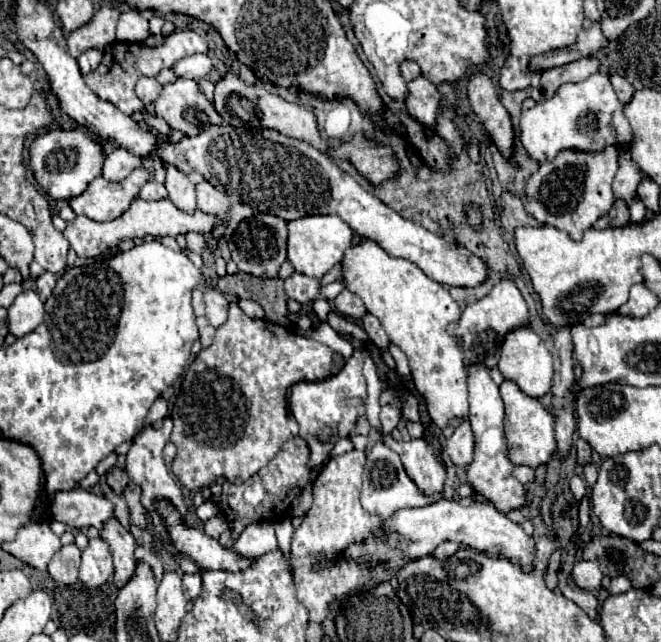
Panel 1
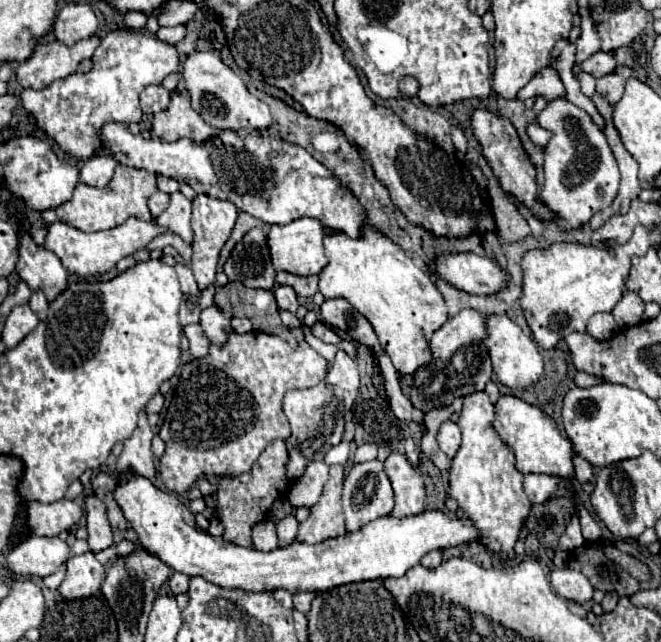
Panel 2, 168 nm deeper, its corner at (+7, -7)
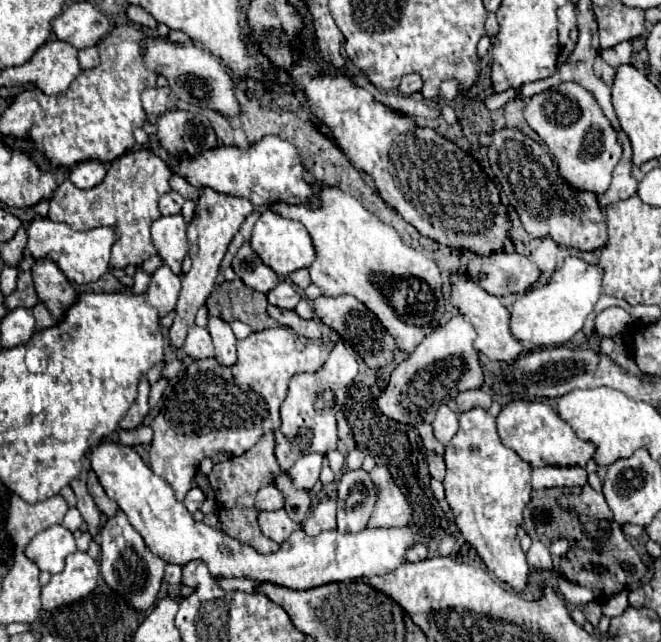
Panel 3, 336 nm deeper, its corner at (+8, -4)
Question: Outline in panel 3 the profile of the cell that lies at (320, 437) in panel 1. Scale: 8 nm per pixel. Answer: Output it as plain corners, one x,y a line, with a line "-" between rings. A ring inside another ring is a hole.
346,342
334,345
328,361
316,373
292,377
288,397
280,407
282,427
276,431
276,459
282,471
288,471
302,453
328,453
336,449
336,411
346,403
348,387
358,374
356,352

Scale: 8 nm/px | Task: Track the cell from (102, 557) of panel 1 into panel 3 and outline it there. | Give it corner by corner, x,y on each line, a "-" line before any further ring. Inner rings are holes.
72,553
66,557
62,573
52,575
50,583
42,589
42,607
54,609
86,597
98,585
98,561
88,553

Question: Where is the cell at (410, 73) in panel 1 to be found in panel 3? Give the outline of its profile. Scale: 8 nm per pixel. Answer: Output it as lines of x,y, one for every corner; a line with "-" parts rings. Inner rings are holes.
410,73
410,75
404,75
402,81
400,81
400,93
404,95
412,95
412,93
418,93
422,89
422,77
416,75
416,73

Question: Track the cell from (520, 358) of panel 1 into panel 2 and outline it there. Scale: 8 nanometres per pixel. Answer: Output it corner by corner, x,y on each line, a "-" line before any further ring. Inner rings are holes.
499,314
487,316
485,328
487,328
487,338
483,340
483,344
489,350
497,380
509,388
527,388
533,382
537,382
539,376
543,374
543,358
531,334
525,328
517,326
509,316
499,316

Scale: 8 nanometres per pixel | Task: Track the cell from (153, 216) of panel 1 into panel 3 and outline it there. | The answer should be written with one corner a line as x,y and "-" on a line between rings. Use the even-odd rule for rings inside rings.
48,217
36,219
28,227
28,245
26,255
34,259
52,259
60,271
68,277
70,283
92,283
98,281
110,269
112,245
118,241
118,233
114,227
96,227
90,231
74,231
64,223
52,221

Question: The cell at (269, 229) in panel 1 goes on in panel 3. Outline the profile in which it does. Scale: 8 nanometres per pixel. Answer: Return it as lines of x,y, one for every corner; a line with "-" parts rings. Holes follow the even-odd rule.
244,243
234,261
232,261
234,273
252,289
260,293
268,293
278,285
278,275
262,263
262,259
256,255
256,251
250,247
250,243

